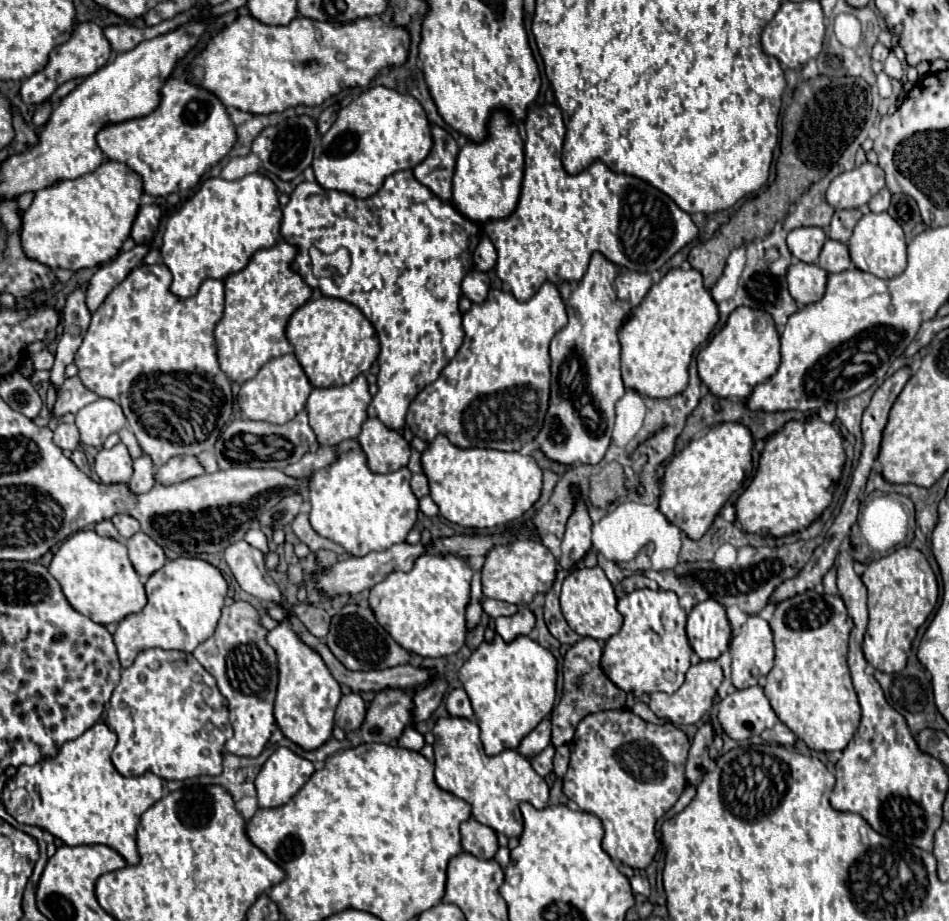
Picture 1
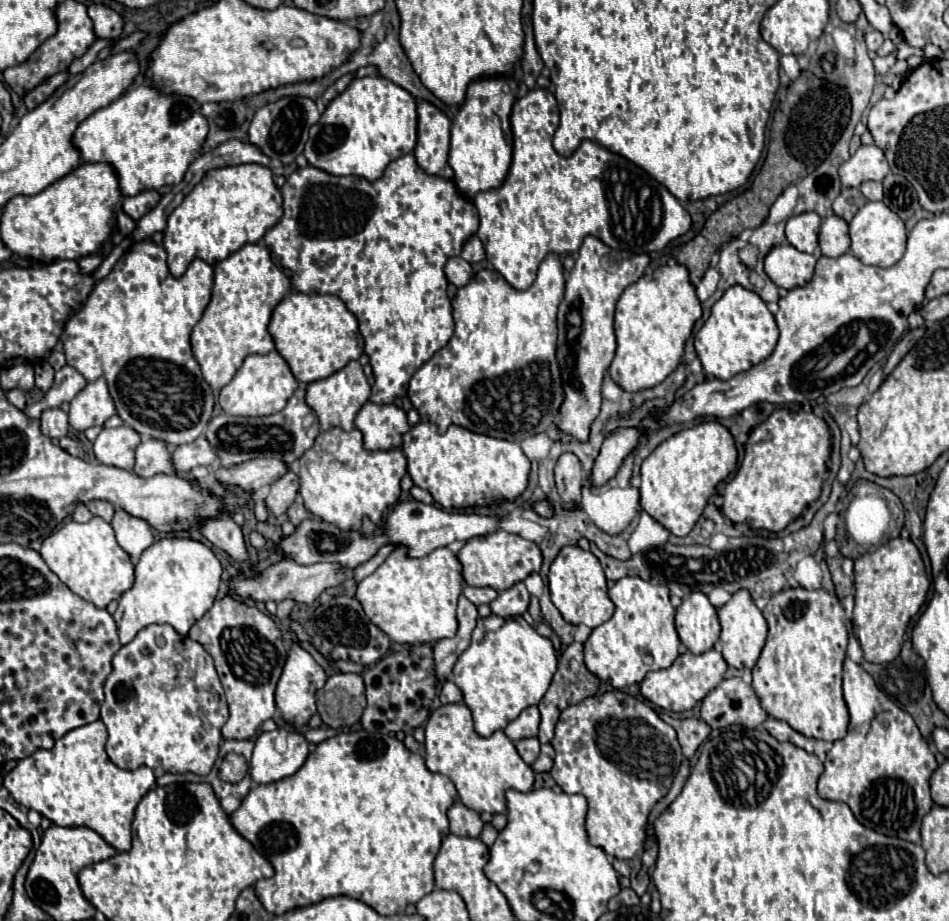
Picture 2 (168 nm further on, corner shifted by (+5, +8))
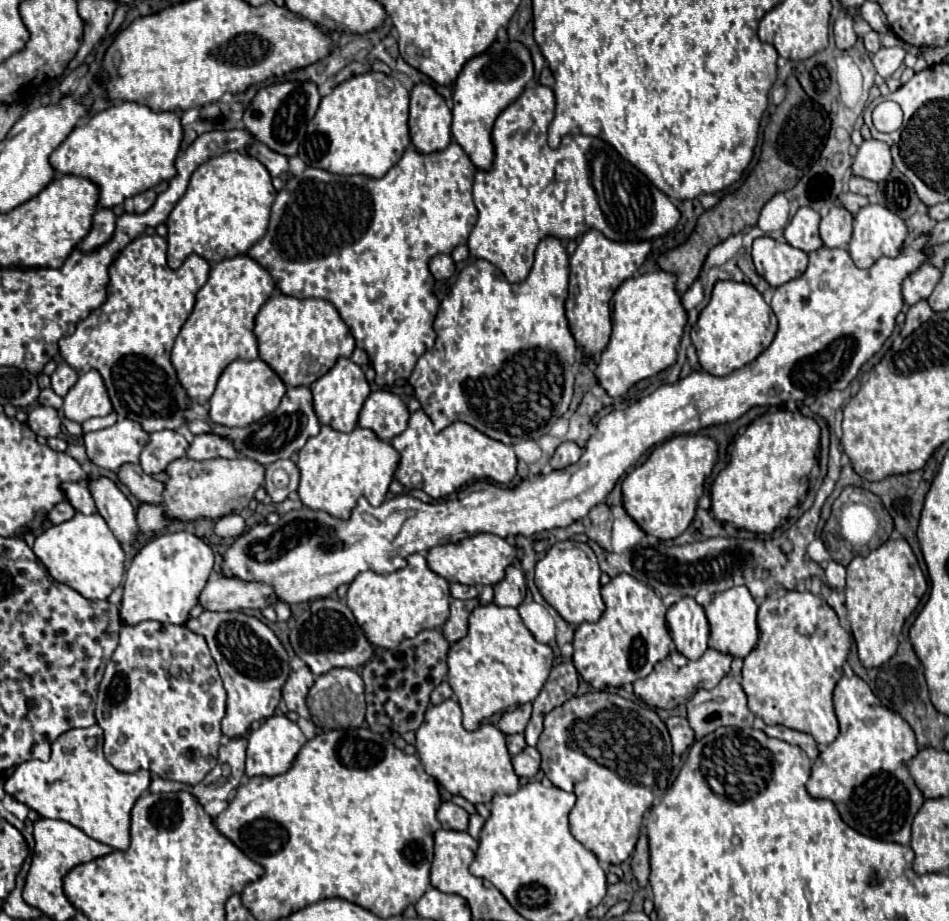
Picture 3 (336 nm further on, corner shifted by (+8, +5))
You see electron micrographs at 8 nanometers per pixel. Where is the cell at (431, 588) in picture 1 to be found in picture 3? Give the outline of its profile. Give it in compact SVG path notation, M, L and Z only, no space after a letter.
M412 554L408 566L392 574L362 572L348 588L350 610L366 630L370 642L382 648L396 648L402 640L414 638L422 630L434 630L446 624L450 600L450 584L430 570L428 560L422 554Z

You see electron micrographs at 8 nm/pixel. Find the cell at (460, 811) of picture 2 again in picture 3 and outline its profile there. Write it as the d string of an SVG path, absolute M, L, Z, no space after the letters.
M442 802L436 816L438 816L444 830L460 830L460 832L468 830L470 816L468 816L468 812L464 808L460 808L454 802Z

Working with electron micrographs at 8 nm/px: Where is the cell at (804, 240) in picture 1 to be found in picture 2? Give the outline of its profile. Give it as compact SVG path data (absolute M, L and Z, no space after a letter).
M805 211L801 215L793 215L787 221L787 241L797 247L799 251L817 255L819 253L819 227L821 227L821 219L819 215L813 215L813 211Z

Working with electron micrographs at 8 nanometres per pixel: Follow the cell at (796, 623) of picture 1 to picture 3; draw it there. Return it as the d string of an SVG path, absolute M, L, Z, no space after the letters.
M792 590L782 598L766 598L758 610L760 642L744 658L742 688L748 696L750 710L766 724L782 724L786 728L810 734L818 744L830 744L838 738L838 718L832 704L832 692L842 676L842 664L848 658L850 636L840 626L836 612L816 594Z

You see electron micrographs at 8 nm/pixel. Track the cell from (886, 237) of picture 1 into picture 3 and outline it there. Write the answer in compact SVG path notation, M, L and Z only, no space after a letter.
M868 204L854 216L854 232L848 244L848 252L858 268L870 268L882 256L896 256L906 240L906 224L894 212L880 204Z

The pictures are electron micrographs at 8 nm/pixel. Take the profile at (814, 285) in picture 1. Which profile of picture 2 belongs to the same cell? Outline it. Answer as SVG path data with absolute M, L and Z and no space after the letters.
M781 243L771 247L763 263L765 263L765 273L777 287L793 289L809 283L809 279L813 277L817 259L809 253L797 251L789 243Z

